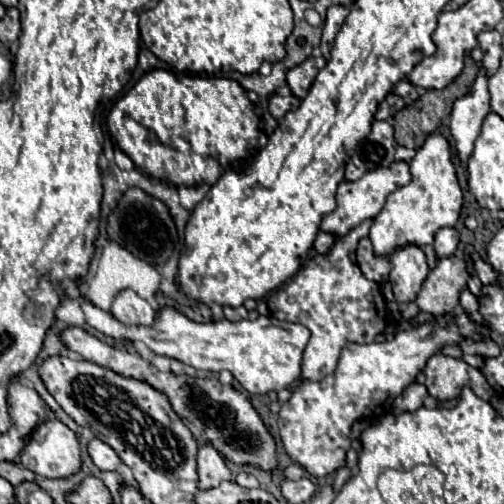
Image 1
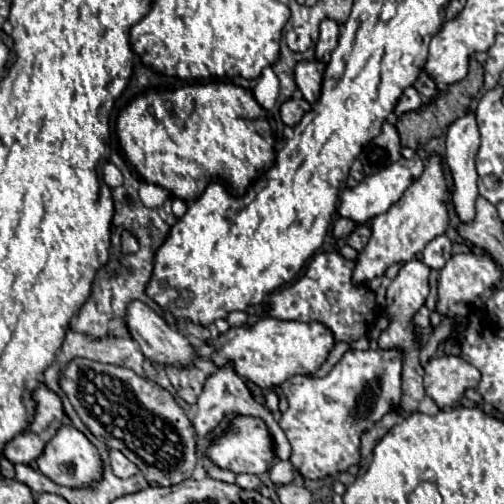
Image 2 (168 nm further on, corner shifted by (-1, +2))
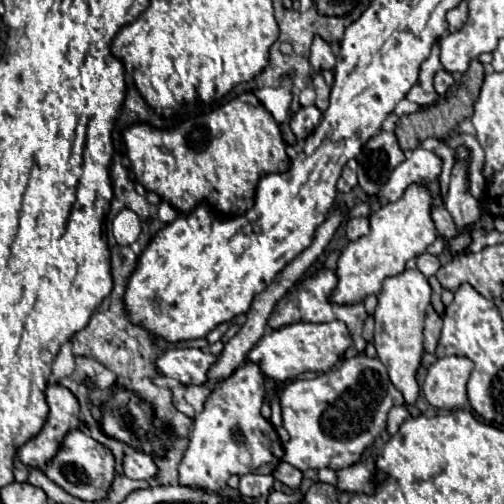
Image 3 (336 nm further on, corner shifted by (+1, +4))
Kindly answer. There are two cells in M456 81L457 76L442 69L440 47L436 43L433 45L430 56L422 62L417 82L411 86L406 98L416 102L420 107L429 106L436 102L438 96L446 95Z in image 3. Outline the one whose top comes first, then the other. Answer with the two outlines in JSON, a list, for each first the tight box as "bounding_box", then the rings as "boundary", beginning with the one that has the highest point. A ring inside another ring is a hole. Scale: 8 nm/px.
[{"bounding_box":[406,43,442,107],"boundary":[[[436,43],[433,45],[430,56],[422,62],[417,82],[411,86],[409,93],[406,94],[407,100],[416,102],[420,107],[435,103],[439,95],[435,92],[434,76],[439,70],[442,70],[442,64],[440,47]]]},{"bounding_box":[434,69,457,96],"boundary":[[[445,69],[437,71],[436,76],[434,76],[435,92],[439,96],[446,95],[450,91],[450,87],[454,87],[456,81],[457,76],[451,74],[451,72],[447,72]]]}]

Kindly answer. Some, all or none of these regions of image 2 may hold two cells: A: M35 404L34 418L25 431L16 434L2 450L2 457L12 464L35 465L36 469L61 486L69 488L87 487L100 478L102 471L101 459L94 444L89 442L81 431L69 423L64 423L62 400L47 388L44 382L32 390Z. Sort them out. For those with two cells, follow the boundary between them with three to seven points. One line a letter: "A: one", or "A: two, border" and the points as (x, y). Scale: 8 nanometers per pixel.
A: two, border (63, 422), (36, 457), (34, 463)

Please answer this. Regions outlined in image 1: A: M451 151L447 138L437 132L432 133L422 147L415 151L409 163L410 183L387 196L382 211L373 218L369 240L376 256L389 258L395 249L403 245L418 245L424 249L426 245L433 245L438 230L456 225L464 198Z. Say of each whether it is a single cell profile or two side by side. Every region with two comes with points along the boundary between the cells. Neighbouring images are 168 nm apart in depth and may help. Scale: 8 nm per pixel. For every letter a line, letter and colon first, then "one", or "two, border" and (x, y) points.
A: one

